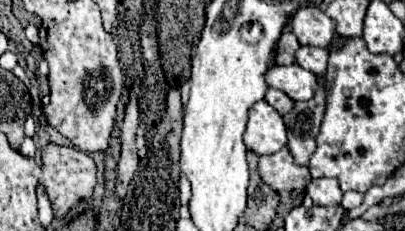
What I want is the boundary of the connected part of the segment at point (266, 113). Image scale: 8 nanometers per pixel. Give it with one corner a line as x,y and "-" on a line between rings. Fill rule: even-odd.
265,100
253,104
243,140
245,146
259,156
279,152
287,144
287,130
281,114

